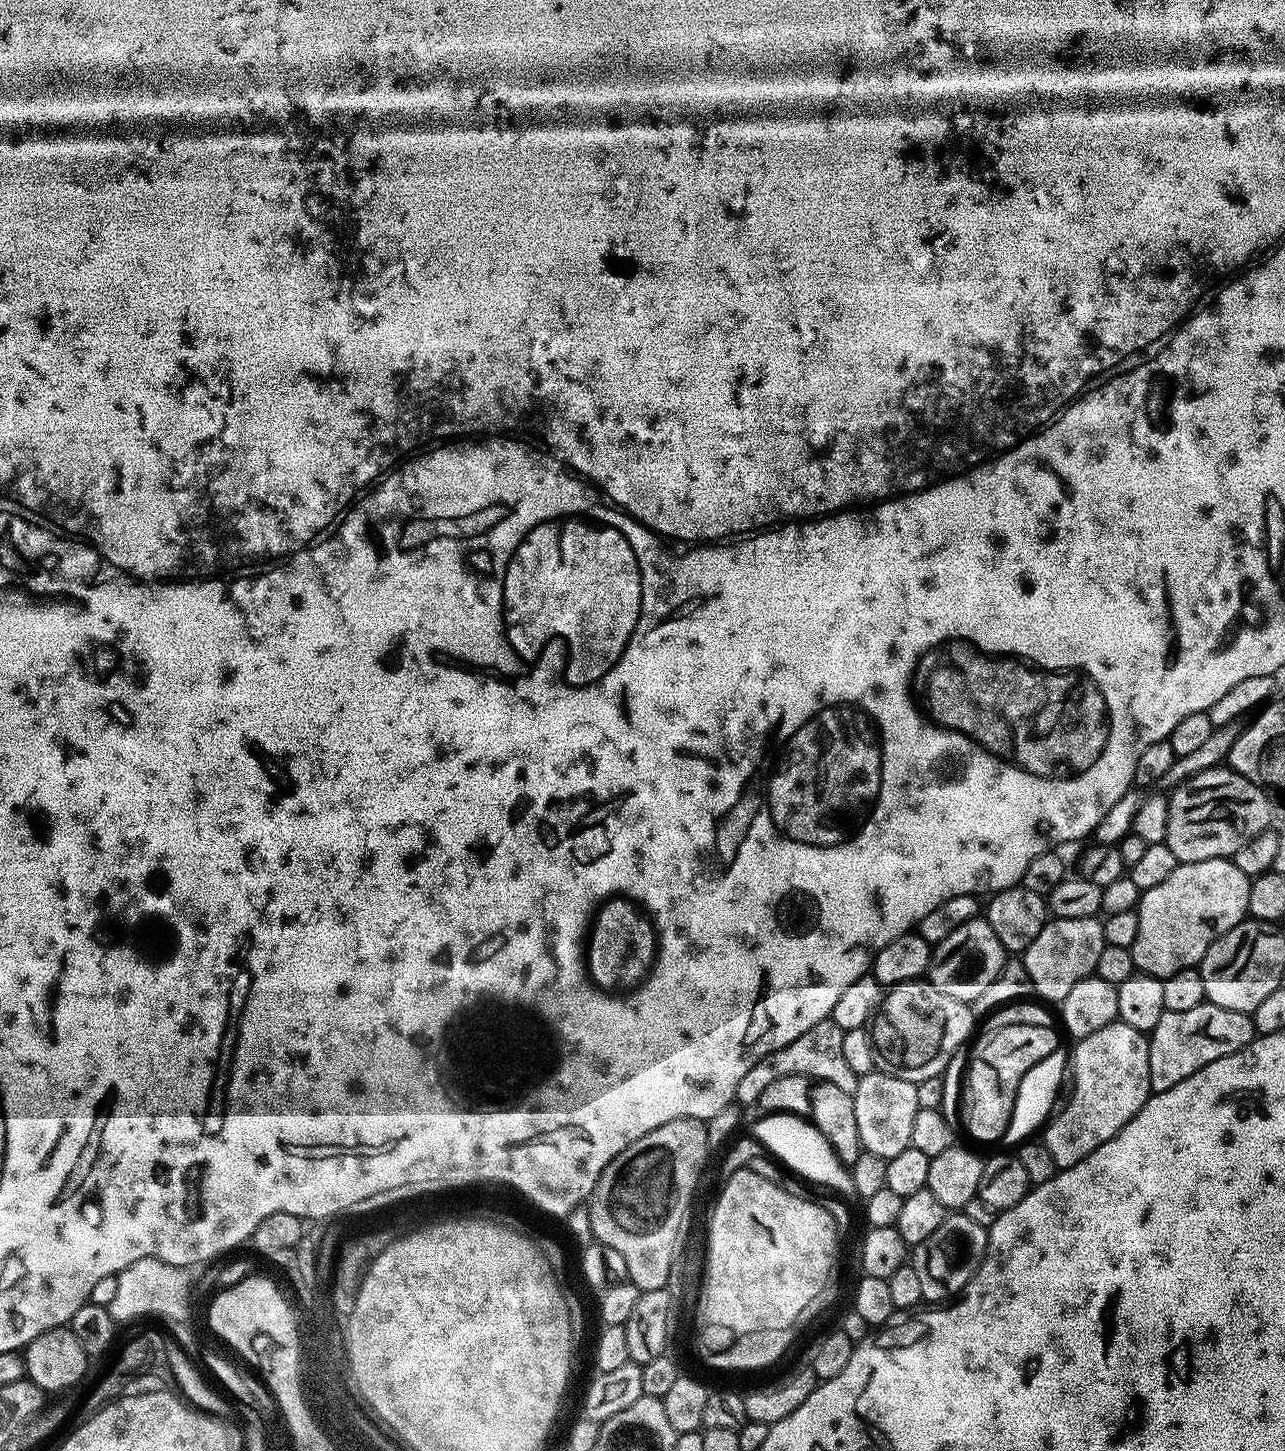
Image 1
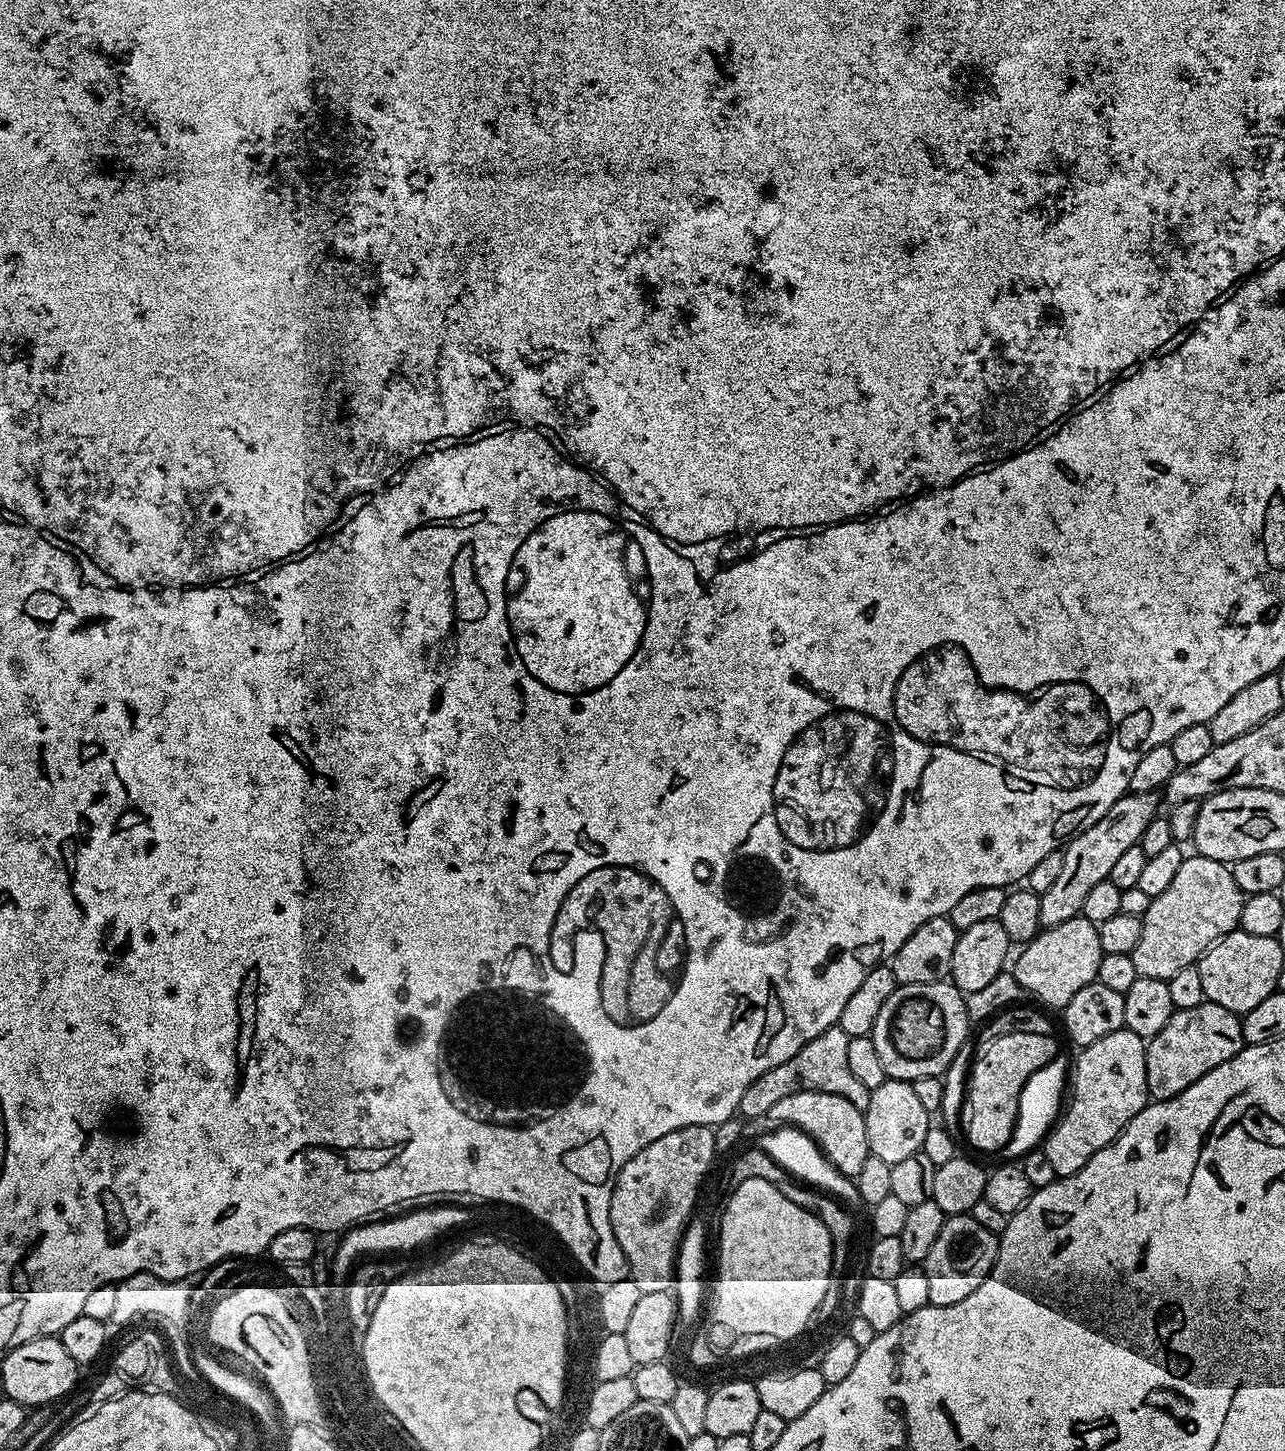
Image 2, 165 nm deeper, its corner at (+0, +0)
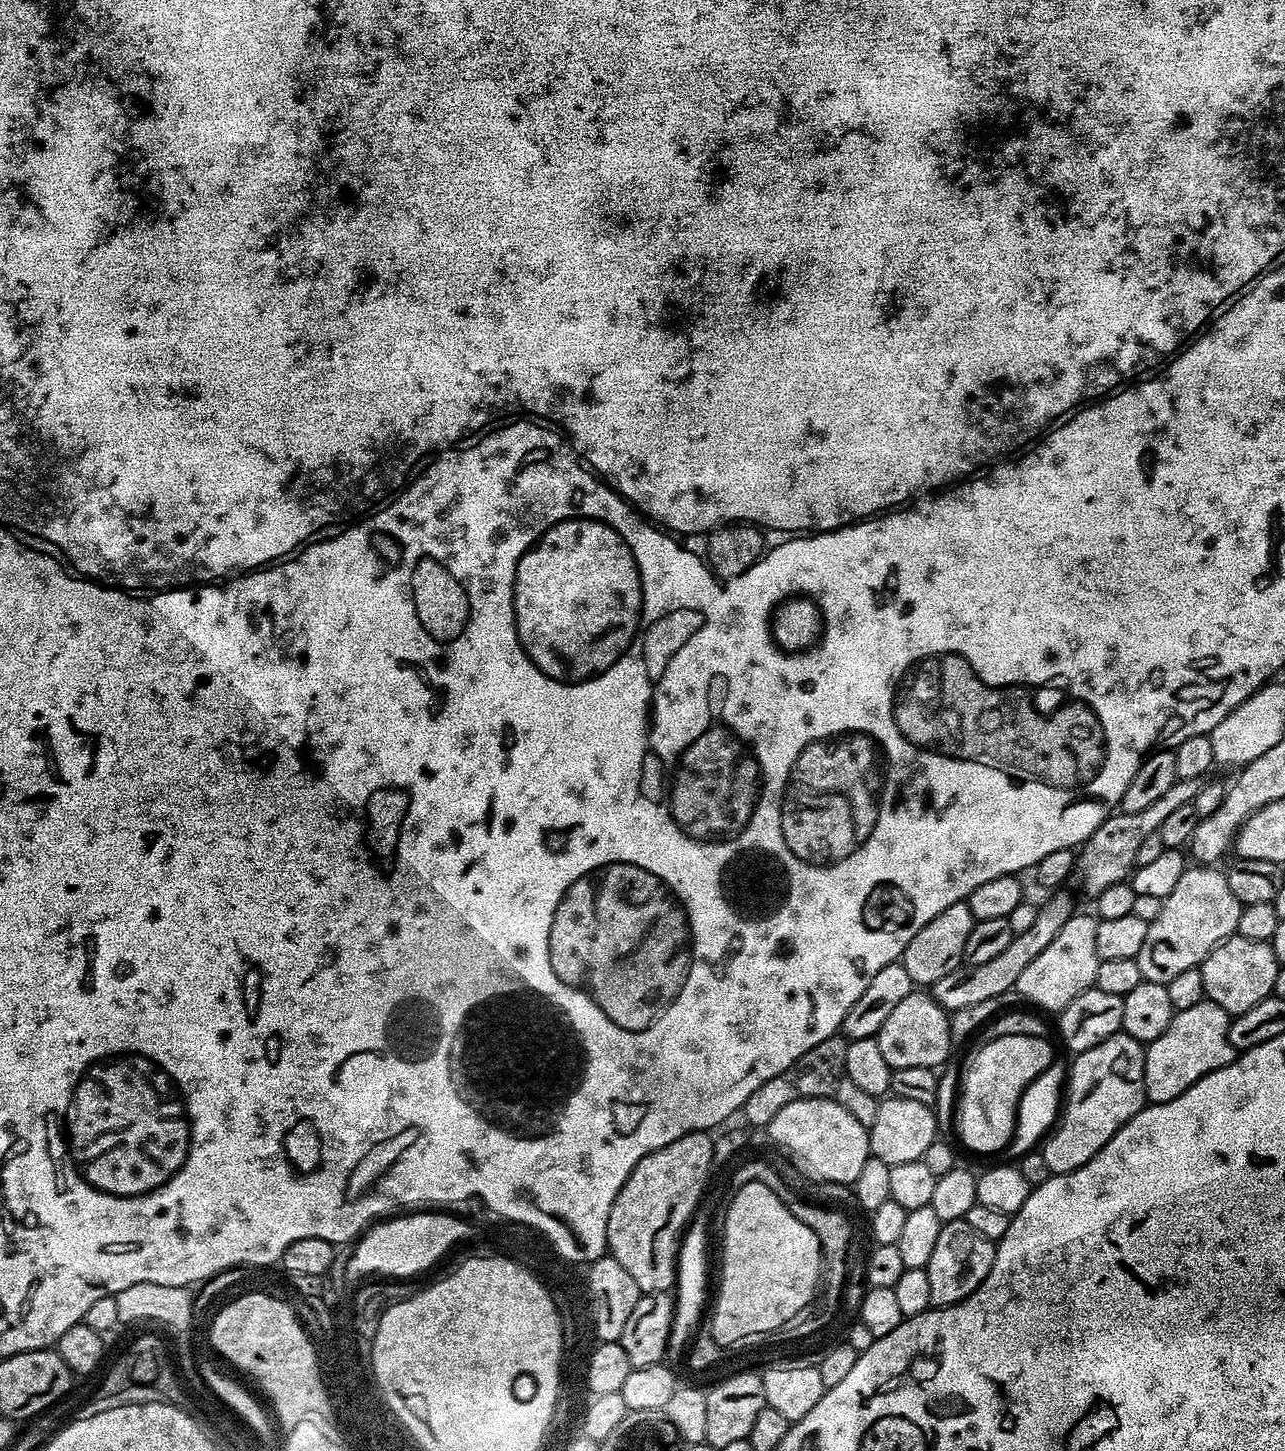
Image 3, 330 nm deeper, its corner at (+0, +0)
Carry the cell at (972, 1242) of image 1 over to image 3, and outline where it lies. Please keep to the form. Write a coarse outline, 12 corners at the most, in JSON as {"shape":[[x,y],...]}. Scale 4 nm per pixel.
{"shape":[[965,1220],[941,1227],[930,1254],[937,1308],[966,1299],[990,1274],[996,1244]]}

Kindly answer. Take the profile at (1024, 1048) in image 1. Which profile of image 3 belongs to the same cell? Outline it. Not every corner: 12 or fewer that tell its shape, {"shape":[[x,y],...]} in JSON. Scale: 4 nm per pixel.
{"shape":[[1051,1039],[984,1040],[960,1084],[960,1140],[1003,1153]]}

